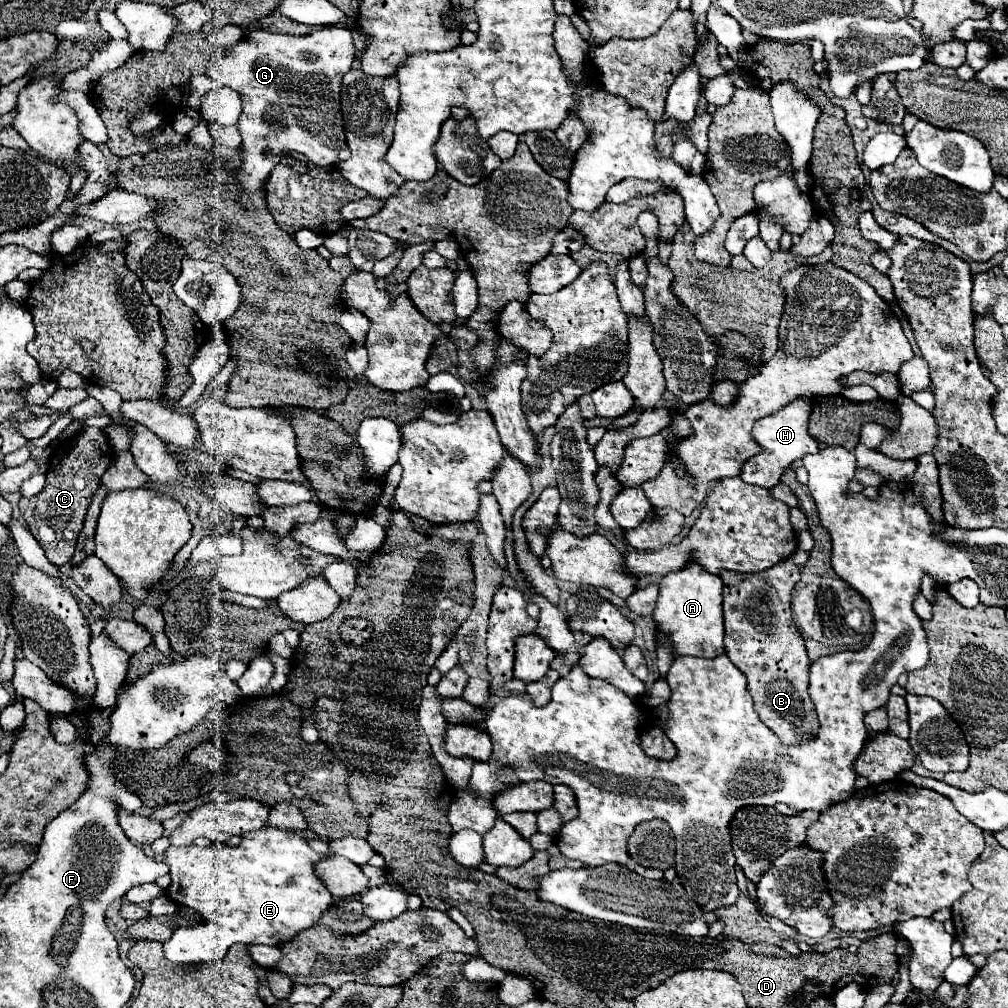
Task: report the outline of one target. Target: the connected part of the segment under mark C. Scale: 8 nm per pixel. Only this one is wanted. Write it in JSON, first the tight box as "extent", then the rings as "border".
{"extent":[19,428,115,566],"border":[[[85,428],[63,442],[53,452],[49,470],[47,470],[47,482],[43,492],[39,492],[35,498],[21,498],[19,510],[35,536],[35,540],[45,550],[45,556],[55,566],[61,566],[71,560],[77,544],[77,536],[83,528],[83,518],[87,512],[87,506],[91,504],[91,496],[101,486],[101,476],[113,462],[115,452],[109,444],[107,434],[101,428]]]}

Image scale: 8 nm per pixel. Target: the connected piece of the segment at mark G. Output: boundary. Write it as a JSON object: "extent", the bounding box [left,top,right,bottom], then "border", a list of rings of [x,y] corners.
{"extent":[207,28,355,194],"border":[[[319,28],[315,34],[307,36],[287,36],[287,34],[271,34],[271,32],[251,32],[241,42],[233,46],[223,56],[213,56],[207,74],[233,88],[241,94],[243,112],[239,118],[241,132],[241,166],[227,180],[229,190],[237,194],[255,194],[265,192],[265,182],[269,172],[279,164],[281,156],[287,152],[299,152],[315,166],[331,166],[339,162],[339,152],[347,148],[345,126],[339,108],[339,86],[345,72],[351,70],[355,58],[355,44],[349,28]]]}

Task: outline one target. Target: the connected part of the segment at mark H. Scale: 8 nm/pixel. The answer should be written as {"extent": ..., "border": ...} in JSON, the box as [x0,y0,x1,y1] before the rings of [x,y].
{"extent":[741,398,819,488],"border":[[[797,398],[791,404],[787,404],[783,410],[779,410],[777,414],[757,420],[753,426],[753,438],[757,440],[757,444],[763,446],[763,452],[755,454],[743,464],[741,478],[747,484],[773,488],[779,482],[783,470],[789,468],[797,458],[803,458],[805,454],[819,450],[819,442],[809,434],[809,400]]]}

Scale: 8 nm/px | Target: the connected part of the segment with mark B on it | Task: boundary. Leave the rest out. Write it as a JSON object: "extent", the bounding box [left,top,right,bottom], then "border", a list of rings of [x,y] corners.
{"extent":[721,560,819,746],"border":[[[783,560],[762,573],[721,570],[725,654],[747,676],[747,688],[755,700],[759,718],[787,746],[811,742],[819,722],[807,694],[809,656],[801,632],[791,618],[791,592],[799,582],[799,568]]]}

